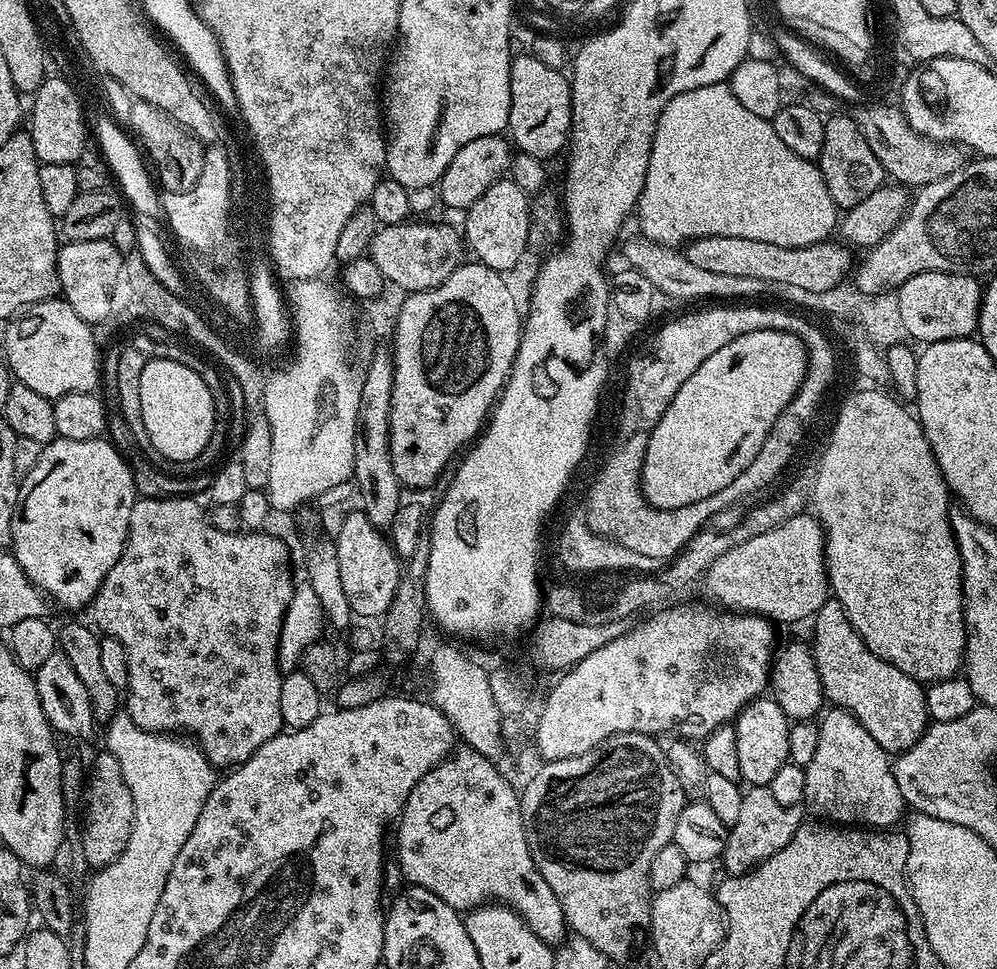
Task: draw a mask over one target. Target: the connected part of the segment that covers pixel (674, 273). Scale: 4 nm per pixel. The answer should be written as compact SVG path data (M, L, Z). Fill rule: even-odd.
M636 234L633 240L624 244L623 262L629 269L644 272L653 284L655 291L662 297L673 296L676 300L704 300L707 296L756 296L759 292L768 292L770 285L758 278L730 278L730 274L710 274L710 270L702 270L694 266L687 255L680 256L676 250L657 246Z

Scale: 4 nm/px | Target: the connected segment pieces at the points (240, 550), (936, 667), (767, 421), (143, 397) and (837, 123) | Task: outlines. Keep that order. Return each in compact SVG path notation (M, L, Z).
M181 495L137 499L134 510L130 514L130 530L126 546L118 562L110 566L110 574L106 574L102 586L96 591L96 597L92 599L90 611L92 611L93 621L91 620L91 623L103 635L113 636L118 642L122 642L126 650L128 658L127 716L147 732L187 734L199 744L205 758L213 766L217 769L228 770L233 766L244 764L250 758L250 754L258 750L258 746L270 742L270 738L280 735L284 728L281 705L284 678L280 667L280 635L286 618L286 610L290 606L294 579L292 580L292 572L288 569L288 548L278 537L267 536L267 531L264 530L238 532L218 530L218 526L212 524L211 515L198 501L199 499L191 496Z
M884 390L872 391L876 392L856 392L841 406L840 413L836 416L836 425L828 436L828 445L820 456L820 465L816 468L816 481L813 479L810 484L810 504L813 509L816 507L814 515L824 528L824 559L828 562L828 586L834 599L842 602L842 610L846 610L846 618L850 618L854 630L858 630L866 646L870 646L870 650L878 654L878 658L890 662L898 670L902 670L902 674L910 674L910 678L925 685L937 684L939 680L949 680L963 669L966 642L962 562L952 533L952 523L948 517L950 511L948 483L940 472L919 419L909 409L908 413L904 409L907 407L895 395L887 396Z
M774 329L753 330L734 338L706 358L706 362L682 382L660 421L647 433L648 445L640 471L645 500L654 508L671 510L702 502L702 498L726 490L726 486L758 458L762 442L766 442L774 422L784 413L794 394L798 394L807 369L808 352L799 337Z
M171 358L145 359L138 395L142 426L152 443L152 452L159 459L174 463L190 462L206 450L214 432L215 406L210 390L198 373Z
M832 114L824 121L826 138L822 142L822 154L818 161L818 167L822 178L826 182L826 190L830 190L830 198L837 209L847 210L858 206L862 198L874 194L881 184L885 183L886 175L881 162L874 156L862 130L852 120L851 115L836 116Z

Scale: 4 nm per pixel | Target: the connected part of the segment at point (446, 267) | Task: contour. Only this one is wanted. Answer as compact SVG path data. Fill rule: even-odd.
M414 221L381 225L368 251L384 280L406 294L440 286L463 263L462 252L466 250L463 235L457 227Z

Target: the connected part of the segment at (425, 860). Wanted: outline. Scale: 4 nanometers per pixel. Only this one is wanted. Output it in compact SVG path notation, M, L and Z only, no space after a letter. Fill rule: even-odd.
M464 746L459 750L453 751L438 766L434 766L428 773L422 777L414 786L414 790L410 790L410 794L404 803L404 811L398 817L398 825L400 829L396 832L396 856L400 859L400 870L408 879L409 885L417 888L425 888L434 894L438 894L438 898L442 898L442 902L446 902L450 907L457 910L471 910L474 908L483 908L485 904L493 902L503 904L505 908L512 908L524 919L530 926L530 930L534 930L534 934L538 934L538 938L542 938L547 944L556 946L565 939L566 925L564 923L564 915L562 914L562 906L558 902L558 898L554 898L554 890L550 890L550 886L546 886L546 878L542 878L542 874L538 870L538 866L534 866L534 858L530 854L530 846L526 842L526 830L522 822L522 810L520 809L520 792L515 788L502 773L499 772L497 765L491 760L482 758L482 754L478 754L473 748Z

